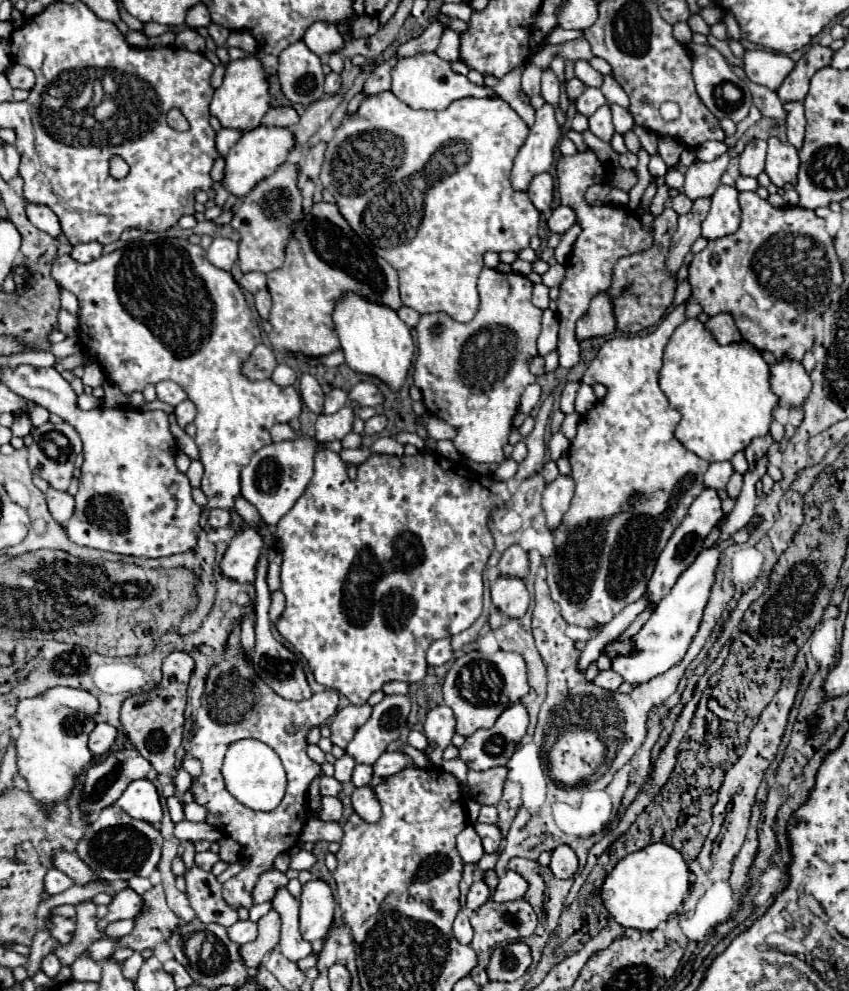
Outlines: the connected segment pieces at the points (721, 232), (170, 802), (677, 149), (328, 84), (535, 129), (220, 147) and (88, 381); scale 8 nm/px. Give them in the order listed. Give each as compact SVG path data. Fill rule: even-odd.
M719 186L711 196L711 208L701 226L705 240L717 240L733 234L741 222L741 208L737 202L737 188Z
M169 796L167 798L167 808L169 808L169 814L171 814L171 820L173 822L181 822L183 820L183 804L177 796Z
M659 136L659 156L665 160L667 168L677 168L679 166L679 156L685 150L681 142L669 136Z
M331 72L325 76L325 94L337 94L341 88L341 76Z
M543 104L535 110L535 124L529 130L525 144L521 146L513 172L511 184L519 192L527 192L529 182L543 172L549 172L553 164L553 152L561 138L561 128L555 120L555 110L549 104Z
M223 128L219 134L217 134L217 152L219 156L227 156L227 152L239 142L241 138L241 132L239 130L229 130L229 128Z
M89 362L85 364L85 376L83 376L83 384L97 388L105 382L105 374L101 370L101 366L97 366L97 362Z

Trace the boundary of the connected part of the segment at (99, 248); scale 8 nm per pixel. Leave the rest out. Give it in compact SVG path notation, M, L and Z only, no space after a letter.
M99 242L77 244L77 246L73 246L73 252L71 252L71 256L73 256L77 262L91 262L91 260L99 258L101 254L103 254L103 244L99 244Z

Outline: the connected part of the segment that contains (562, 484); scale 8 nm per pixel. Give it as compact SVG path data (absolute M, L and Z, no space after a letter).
M559 476L555 482L547 484L543 492L543 510L547 514L549 530L555 530L561 524L561 518L571 504L573 490L575 490L575 484L571 476Z

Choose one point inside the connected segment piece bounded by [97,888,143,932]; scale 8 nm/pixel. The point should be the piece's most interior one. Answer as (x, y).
(127, 904)

